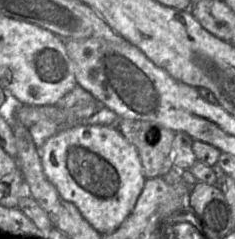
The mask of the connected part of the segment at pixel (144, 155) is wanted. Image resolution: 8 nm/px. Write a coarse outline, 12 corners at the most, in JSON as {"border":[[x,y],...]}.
{"border":[[119,119],[138,151],[145,179],[173,167],[175,132],[156,123]]}

